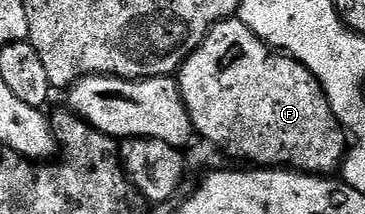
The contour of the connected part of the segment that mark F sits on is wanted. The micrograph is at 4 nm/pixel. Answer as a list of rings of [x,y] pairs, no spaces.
[[[240,17],[213,26],[175,78],[194,132],[217,146],[222,156],[246,159],[246,164],[261,169],[292,169],[326,177],[340,168],[347,150],[347,132],[335,117],[319,81],[298,59],[263,42]]]

